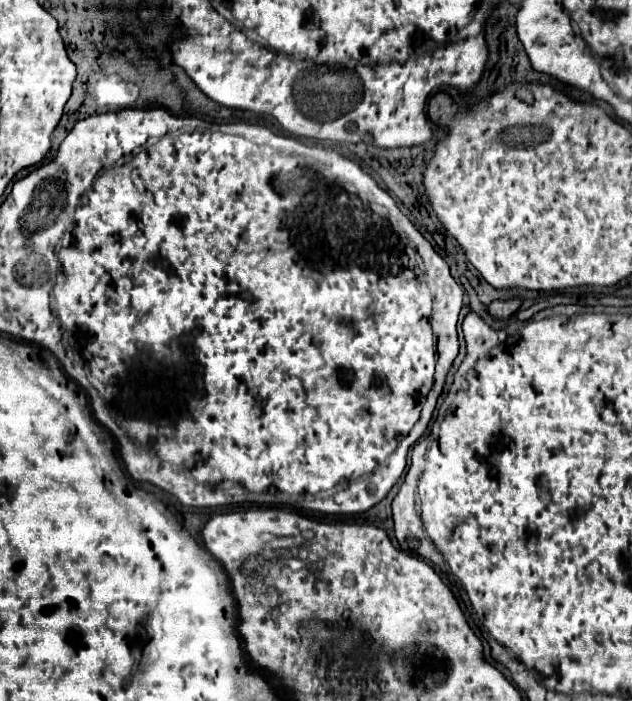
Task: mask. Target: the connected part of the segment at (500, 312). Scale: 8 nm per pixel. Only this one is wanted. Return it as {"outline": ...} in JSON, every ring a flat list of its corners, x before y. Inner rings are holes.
{"outline":[[495,300,488,306,489,313,495,320,509,320,519,310,519,300]]}

